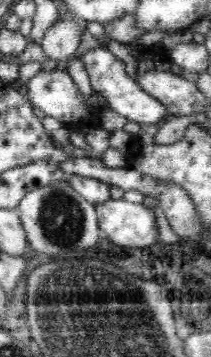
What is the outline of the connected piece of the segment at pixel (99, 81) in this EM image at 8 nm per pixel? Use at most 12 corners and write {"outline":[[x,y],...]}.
{"outline":[[106,46],[80,57],[93,92],[142,125],[169,114]]}

